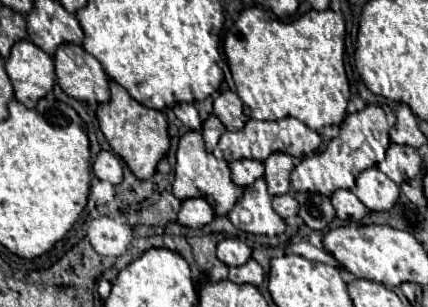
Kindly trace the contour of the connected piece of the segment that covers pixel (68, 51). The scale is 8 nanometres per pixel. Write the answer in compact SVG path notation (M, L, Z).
M59 45L55 55L55 75L61 89L79 101L105 103L109 101L109 79L101 63L85 53L81 45Z

